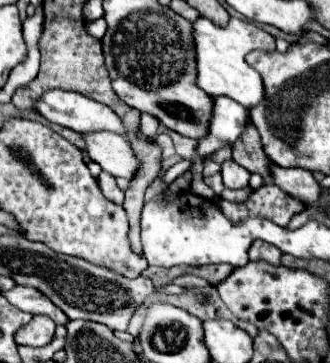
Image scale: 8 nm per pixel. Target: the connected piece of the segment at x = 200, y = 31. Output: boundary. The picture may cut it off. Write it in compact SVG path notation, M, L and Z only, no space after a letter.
M200 17L194 21L194 39L196 39L196 59L198 59L198 87L204 89L208 95L224 95L234 101L238 101L246 109L254 109L254 105L262 103L264 89L262 89L262 77L246 65L246 55L254 49L260 51L276 51L276 41L270 33L264 29L240 21L230 19L226 27L214 27L212 21L206 17Z

